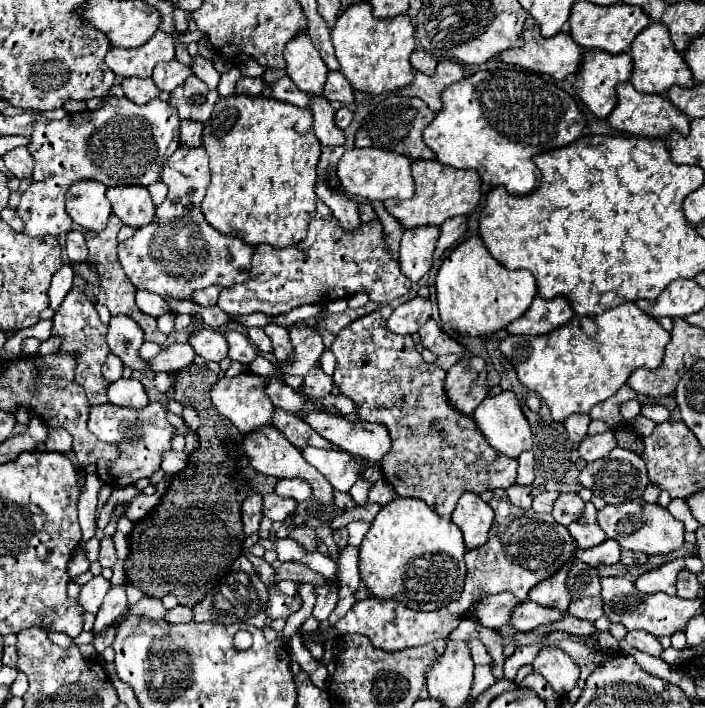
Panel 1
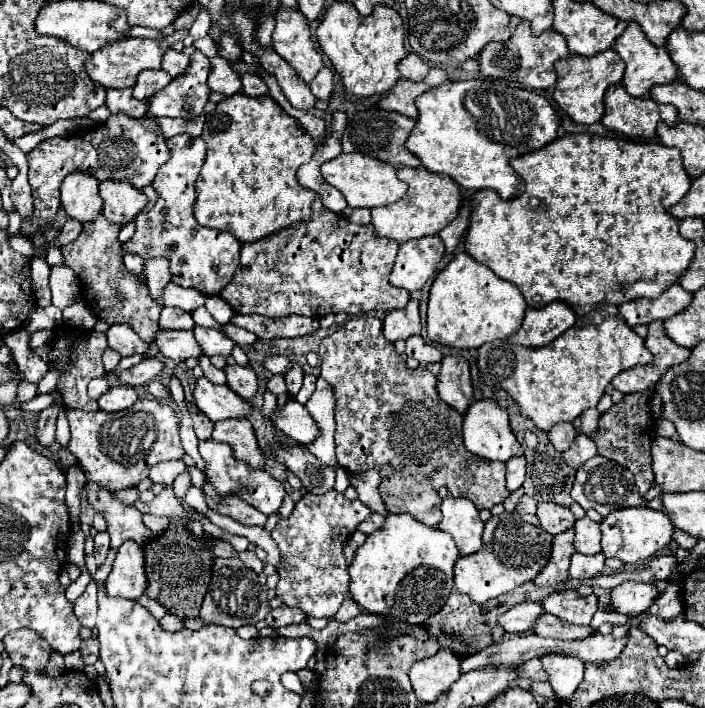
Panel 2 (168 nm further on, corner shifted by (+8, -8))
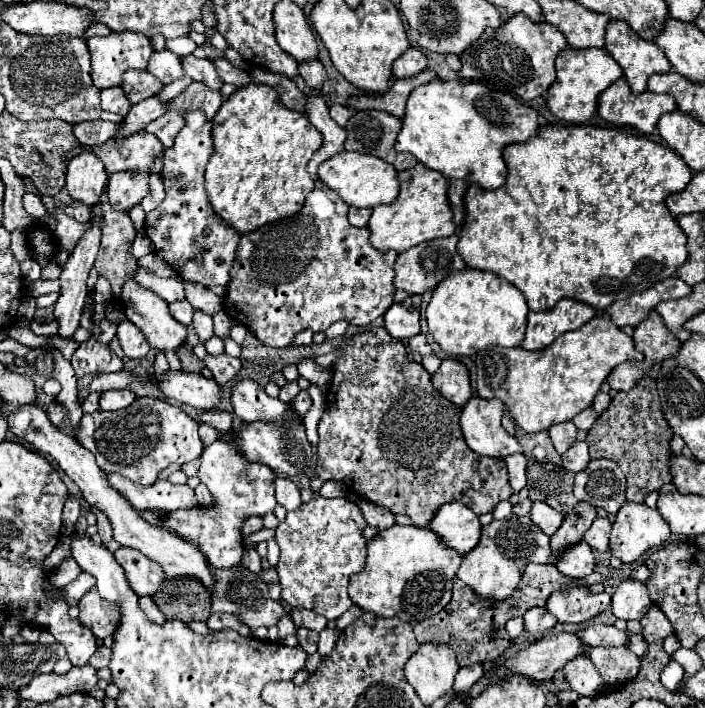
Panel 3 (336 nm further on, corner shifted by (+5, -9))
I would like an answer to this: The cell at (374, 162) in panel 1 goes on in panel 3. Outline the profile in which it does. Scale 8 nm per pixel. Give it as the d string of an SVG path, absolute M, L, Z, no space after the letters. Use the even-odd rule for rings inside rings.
M342 151L342 153L334 155L326 163L320 163L318 177L332 191L338 191L342 201L346 201L352 207L374 207L374 205L382 205L382 203L392 203L400 191L396 169L390 167L390 163L386 163L382 159L378 159L374 155L364 155L364 153Z

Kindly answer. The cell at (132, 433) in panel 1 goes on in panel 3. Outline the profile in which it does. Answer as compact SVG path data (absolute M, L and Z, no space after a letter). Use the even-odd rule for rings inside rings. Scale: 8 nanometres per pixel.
M140 397L122 411L84 413L72 437L94 453L98 467L106 473L118 473L140 485L152 485L162 469L172 463L184 465L194 461L204 449L198 435L198 423L178 405L152 397Z

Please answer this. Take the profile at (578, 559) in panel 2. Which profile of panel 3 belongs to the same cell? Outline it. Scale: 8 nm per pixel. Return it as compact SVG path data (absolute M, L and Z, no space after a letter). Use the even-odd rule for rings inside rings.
M580 541L578 545L570 547L566 553L560 555L556 567L566 577L582 579L582 577L588 577L594 571L596 559L594 559L592 549L586 545L586 541Z

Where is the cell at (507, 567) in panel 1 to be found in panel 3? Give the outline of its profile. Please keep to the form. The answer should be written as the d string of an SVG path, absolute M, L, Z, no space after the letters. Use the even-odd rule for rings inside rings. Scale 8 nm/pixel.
M510 515L502 521L492 521L482 529L480 543L462 557L456 577L474 589L480 599L506 599L518 587L526 563L546 563L550 559L550 537L534 527L532 519Z

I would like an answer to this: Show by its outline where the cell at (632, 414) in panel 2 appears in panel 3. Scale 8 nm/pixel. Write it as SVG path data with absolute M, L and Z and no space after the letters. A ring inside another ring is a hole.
M656 365L640 379L634 389L618 391L610 407L596 419L586 437L592 459L612 459L614 463L618 463L618 467L628 479L626 499L634 503L644 503L644 499L652 491L658 491L664 483L670 483L672 479L668 465L672 431L662 415L656 391L658 371L660 369Z

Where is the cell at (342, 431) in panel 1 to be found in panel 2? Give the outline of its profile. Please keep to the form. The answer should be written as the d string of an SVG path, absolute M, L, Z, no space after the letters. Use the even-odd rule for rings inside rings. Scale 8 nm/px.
M287 400L285 406L275 408L271 414L271 422L285 436L293 438L297 444L303 444L303 446L311 444L319 436L317 424L309 416L307 408L297 400Z

